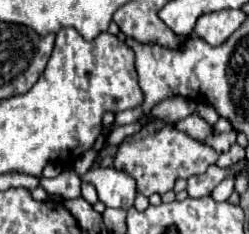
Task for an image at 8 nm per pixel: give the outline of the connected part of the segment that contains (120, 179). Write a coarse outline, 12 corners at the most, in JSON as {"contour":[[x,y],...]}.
{"contour":[[114,167],[82,175],[106,207],[130,209],[136,181]]}

